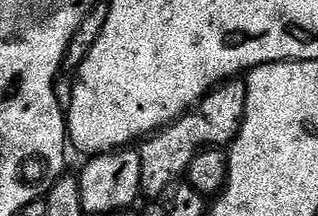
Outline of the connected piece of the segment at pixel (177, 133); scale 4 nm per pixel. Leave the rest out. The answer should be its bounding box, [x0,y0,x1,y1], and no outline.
[138,79,248,198]

